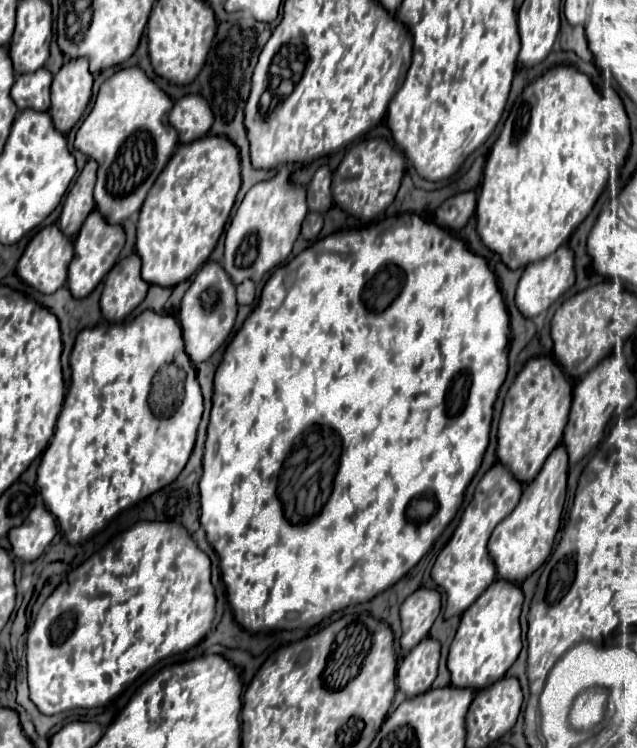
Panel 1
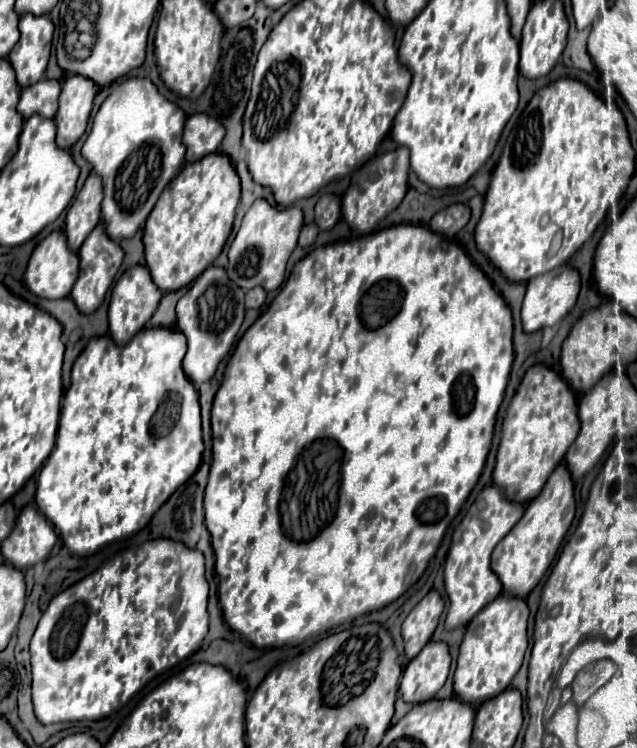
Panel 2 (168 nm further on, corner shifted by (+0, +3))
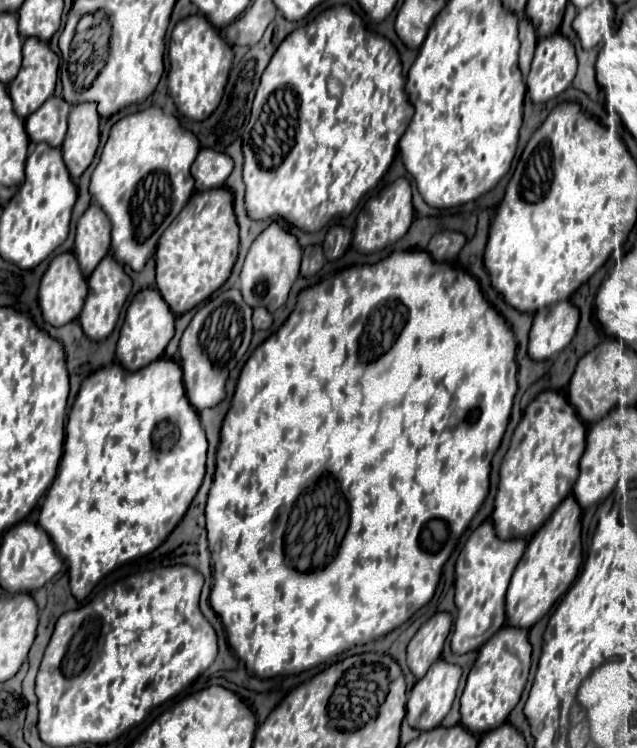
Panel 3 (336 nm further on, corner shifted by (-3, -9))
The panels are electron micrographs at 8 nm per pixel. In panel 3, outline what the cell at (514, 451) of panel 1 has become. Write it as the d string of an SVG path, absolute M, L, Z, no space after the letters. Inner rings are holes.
M541 392L525 410L513 434L513 446L503 456L493 508L493 526L501 540L531 538L553 514L553 508L571 494L579 476L587 428L575 408L557 392Z

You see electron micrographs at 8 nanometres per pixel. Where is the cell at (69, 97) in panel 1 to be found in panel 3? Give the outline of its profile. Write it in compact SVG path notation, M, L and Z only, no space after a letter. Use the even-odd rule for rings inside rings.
M77 104L69 114L69 130L63 150L63 162L71 180L79 180L89 168L99 146L99 114L95 104Z

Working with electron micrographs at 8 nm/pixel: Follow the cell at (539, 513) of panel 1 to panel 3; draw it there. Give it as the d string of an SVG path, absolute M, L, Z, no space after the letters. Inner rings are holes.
M573 496L565 498L541 530L531 538L507 590L507 626L529 630L569 590L581 566L581 508Z

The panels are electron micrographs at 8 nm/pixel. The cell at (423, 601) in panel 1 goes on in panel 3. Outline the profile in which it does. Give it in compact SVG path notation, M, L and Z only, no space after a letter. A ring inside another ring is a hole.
M439 612L433 618L429 618L411 638L407 646L407 664L417 680L425 676L433 662L439 660L443 644L451 632L451 624L453 624L451 614Z

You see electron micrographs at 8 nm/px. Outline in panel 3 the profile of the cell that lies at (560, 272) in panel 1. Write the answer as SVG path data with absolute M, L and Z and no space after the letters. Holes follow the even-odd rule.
M569 300L539 310L533 318L529 336L529 358L547 360L559 354L573 340L577 324L579 310Z

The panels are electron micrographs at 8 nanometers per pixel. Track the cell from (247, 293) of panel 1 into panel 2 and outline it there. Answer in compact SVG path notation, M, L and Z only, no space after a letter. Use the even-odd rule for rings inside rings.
M252 288L250 292L246 292L246 308L260 308L264 300L266 300L264 288Z

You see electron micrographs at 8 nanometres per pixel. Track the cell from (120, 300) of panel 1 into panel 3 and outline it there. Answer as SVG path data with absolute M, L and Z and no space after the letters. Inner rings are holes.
M155 288L141 290L127 308L127 316L117 342L117 362L129 372L141 370L145 368L145 364L151 364L153 360L159 360L165 354L165 348L173 338L173 334L175 334L175 314L169 310L161 294Z

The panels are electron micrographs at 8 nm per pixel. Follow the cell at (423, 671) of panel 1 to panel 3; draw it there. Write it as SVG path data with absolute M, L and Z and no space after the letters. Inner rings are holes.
M437 660L425 678L421 678L407 700L407 722L421 732L441 726L457 696L461 668L445 660Z

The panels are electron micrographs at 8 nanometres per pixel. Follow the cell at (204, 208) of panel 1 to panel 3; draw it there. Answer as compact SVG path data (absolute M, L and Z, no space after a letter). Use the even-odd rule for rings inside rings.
M227 188L195 192L177 220L163 232L155 252L157 290L171 312L181 316L219 290L231 276L237 254L239 228L233 214L231 192Z

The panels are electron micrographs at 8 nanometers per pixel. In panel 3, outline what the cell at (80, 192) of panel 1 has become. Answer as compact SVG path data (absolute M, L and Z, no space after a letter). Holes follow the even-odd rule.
M91 204L89 210L81 216L75 236L75 256L79 260L81 272L85 278L93 274L97 264L109 254L111 248L111 224L105 212L97 204Z

